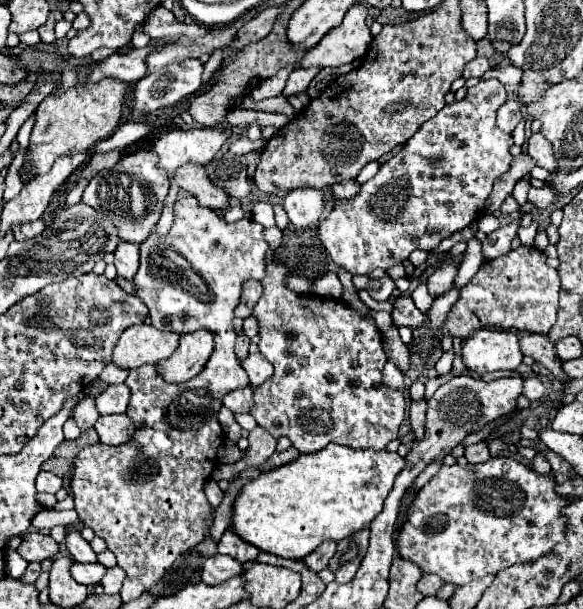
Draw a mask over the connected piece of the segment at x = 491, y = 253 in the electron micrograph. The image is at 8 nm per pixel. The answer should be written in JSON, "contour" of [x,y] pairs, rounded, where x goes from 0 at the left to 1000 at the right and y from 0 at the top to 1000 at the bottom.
{"contour":[[[892,348],[892,356],[885,363],[878,363],[868,373],[851,376],[847,383],[840,383],[827,396],[827,415],[830,415],[834,425],[851,425],[851,422],[861,422],[861,419],[868,419],[875,412],[875,396],[885,389],[892,363],[895,363],[895,348]]]}

